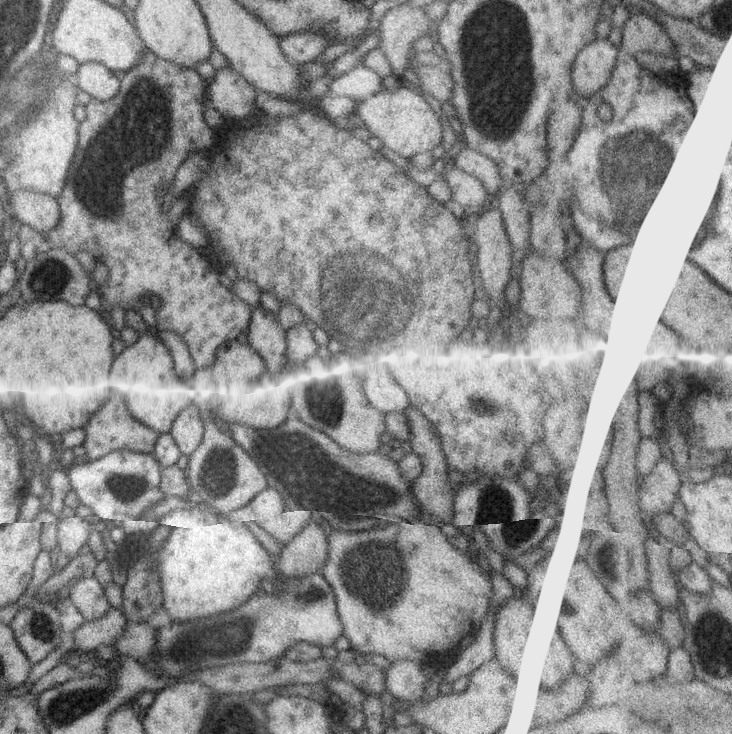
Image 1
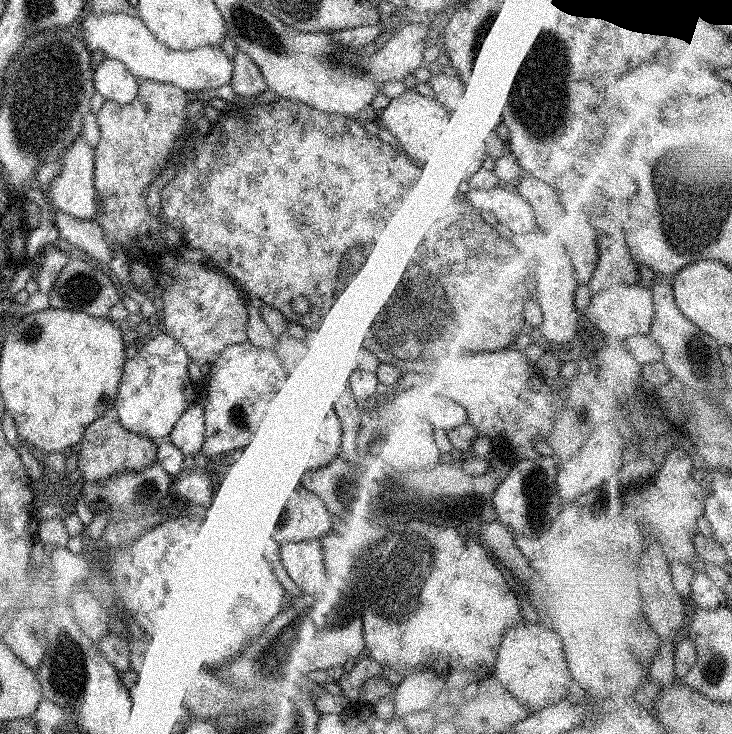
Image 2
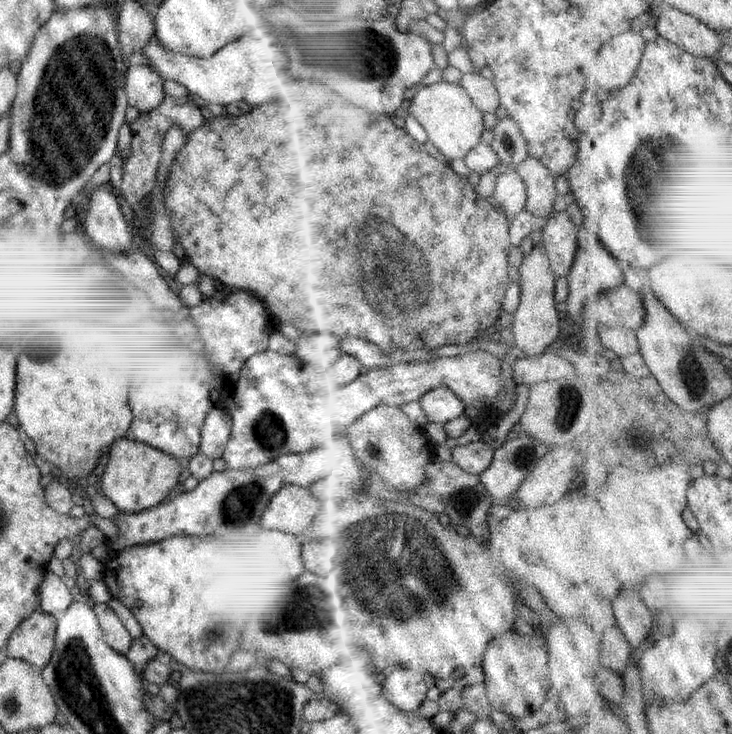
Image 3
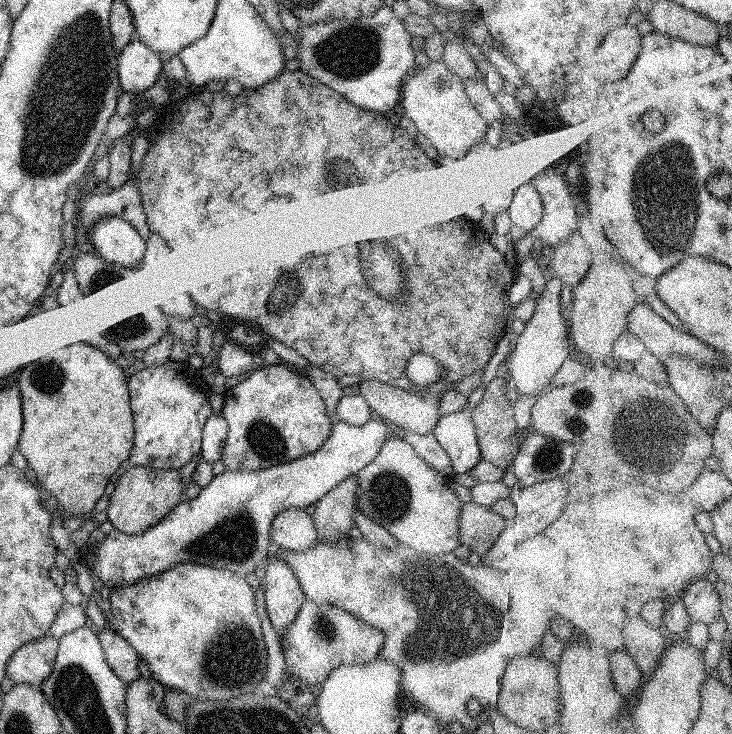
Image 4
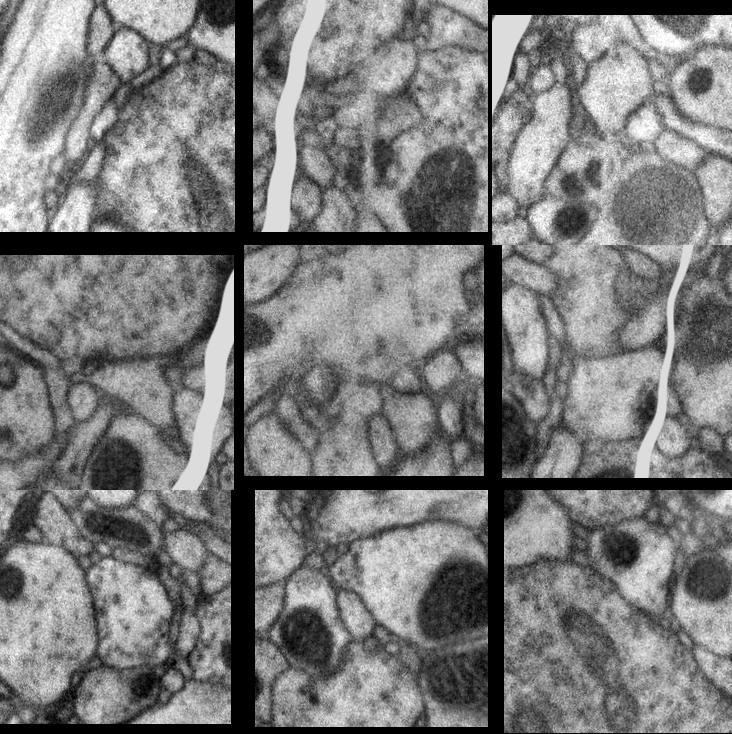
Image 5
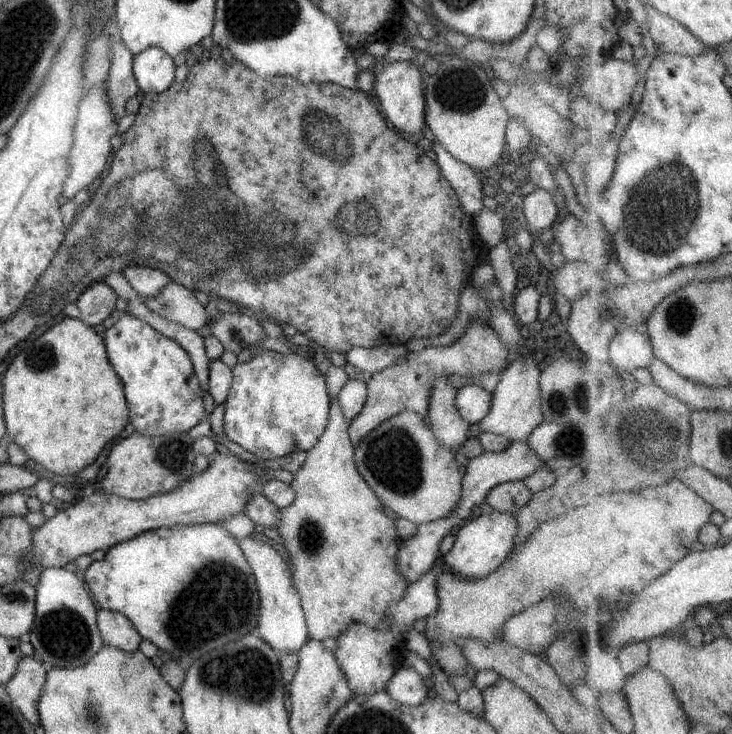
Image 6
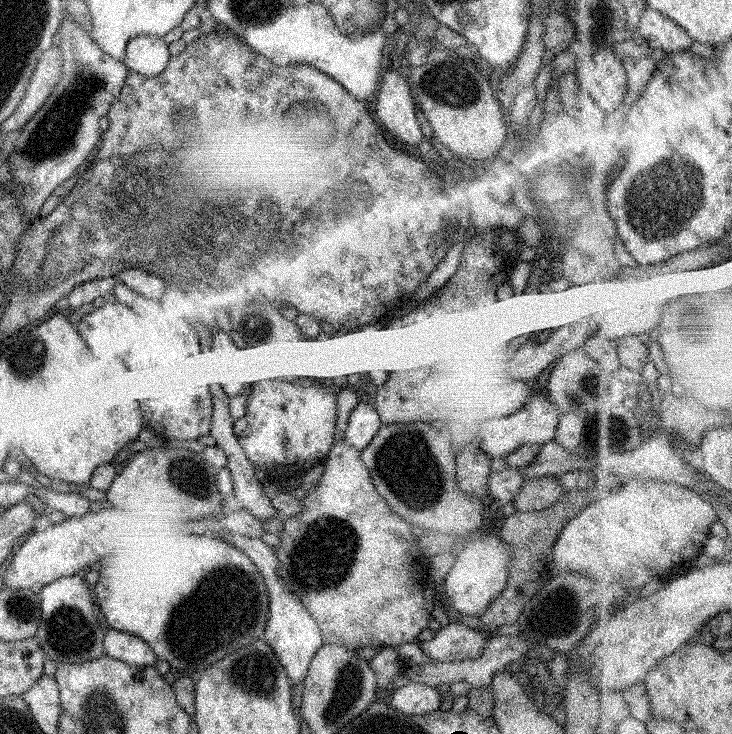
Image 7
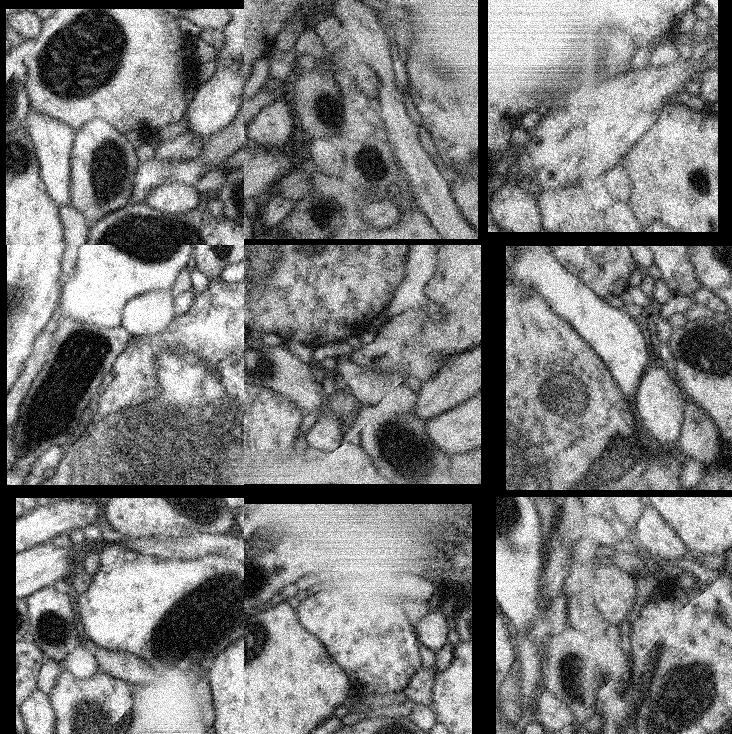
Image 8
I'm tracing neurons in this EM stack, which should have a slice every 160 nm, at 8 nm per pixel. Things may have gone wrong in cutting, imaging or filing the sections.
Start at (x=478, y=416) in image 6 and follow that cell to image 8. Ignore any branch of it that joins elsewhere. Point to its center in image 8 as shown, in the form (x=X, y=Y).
(x=271, y=128)

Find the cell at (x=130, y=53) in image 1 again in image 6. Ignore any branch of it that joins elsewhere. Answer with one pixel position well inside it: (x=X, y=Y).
(x=268, y=26)

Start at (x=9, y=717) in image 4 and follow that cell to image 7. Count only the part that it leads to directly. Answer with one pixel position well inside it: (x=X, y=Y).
(x=43, y=701)

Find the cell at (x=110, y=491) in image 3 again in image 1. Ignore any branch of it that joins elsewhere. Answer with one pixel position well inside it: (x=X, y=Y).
(x=111, y=428)

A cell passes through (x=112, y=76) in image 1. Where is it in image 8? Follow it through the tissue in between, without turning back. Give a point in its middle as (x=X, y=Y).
(x=148, y=314)

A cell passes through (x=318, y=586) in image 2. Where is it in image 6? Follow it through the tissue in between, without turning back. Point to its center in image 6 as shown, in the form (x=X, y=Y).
(x=282, y=626)

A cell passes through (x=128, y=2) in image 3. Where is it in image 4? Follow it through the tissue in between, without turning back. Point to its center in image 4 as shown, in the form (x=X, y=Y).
(x=121, y=29)

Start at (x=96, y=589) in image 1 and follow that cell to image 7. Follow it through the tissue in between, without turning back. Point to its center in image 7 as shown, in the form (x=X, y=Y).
(x=133, y=651)

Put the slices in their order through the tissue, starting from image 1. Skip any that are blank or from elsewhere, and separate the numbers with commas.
1, 2, 3, 4, 5, 6, 7, 8

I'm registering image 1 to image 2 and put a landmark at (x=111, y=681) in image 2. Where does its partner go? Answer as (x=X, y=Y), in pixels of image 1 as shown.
(x=120, y=671)

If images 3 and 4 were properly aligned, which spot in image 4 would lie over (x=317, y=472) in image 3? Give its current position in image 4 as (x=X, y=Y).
(x=314, y=484)

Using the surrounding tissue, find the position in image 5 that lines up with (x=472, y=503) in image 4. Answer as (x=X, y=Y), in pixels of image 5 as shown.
(x=218, y=482)

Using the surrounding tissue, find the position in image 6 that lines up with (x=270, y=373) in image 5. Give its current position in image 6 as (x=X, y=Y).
(x=512, y=630)

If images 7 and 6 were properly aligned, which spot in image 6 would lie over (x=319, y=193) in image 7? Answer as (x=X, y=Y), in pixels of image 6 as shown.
(x=330, y=204)

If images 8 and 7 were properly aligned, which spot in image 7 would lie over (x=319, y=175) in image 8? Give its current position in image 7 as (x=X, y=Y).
(x=573, y=442)

